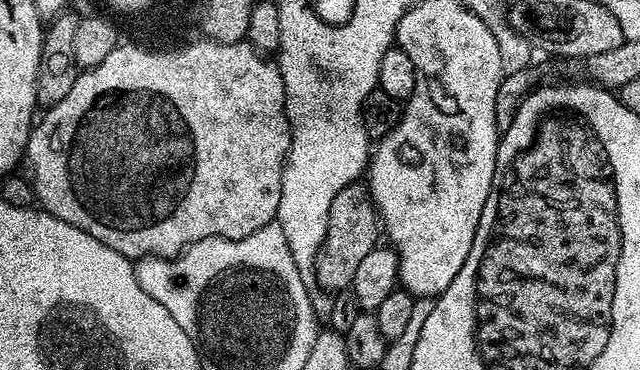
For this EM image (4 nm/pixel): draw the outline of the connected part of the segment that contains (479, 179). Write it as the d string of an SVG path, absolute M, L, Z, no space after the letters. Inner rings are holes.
M438 40L438 44L430 44L430 48L426 48L426 44L422 44L422 48L418 48L418 44L414 44L414 48L404 48L405 46L406 44L403 44L401 48L408 54L408 58L412 60L412 66L418 71L418 81L409 100L405 101L404 107L401 109L398 125L388 135L377 141L378 149L376 147L373 149L368 161L368 177L370 176L368 191L380 217L385 239L386 236L390 239L387 240L389 247L398 253L398 278L401 287L416 298L436 298L448 288L452 278L456 278L456 274L460 274L460 266L464 266L464 262L468 258L468 250L472 250L472 242L476 238L476 226L480 226L480 214L484 214L484 202L488 202L488 194L492 190L500 129L495 122L495 106L493 104L490 104L491 128L478 128L478 124L474 124L474 116L470 116L470 80L458 80L458 76L454 76L454 80L450 80L450 76L446 76L446 64L450 64L450 60L454 60L454 44L442 44L442 40ZM442 52L450 52L450 60L442 60Z

